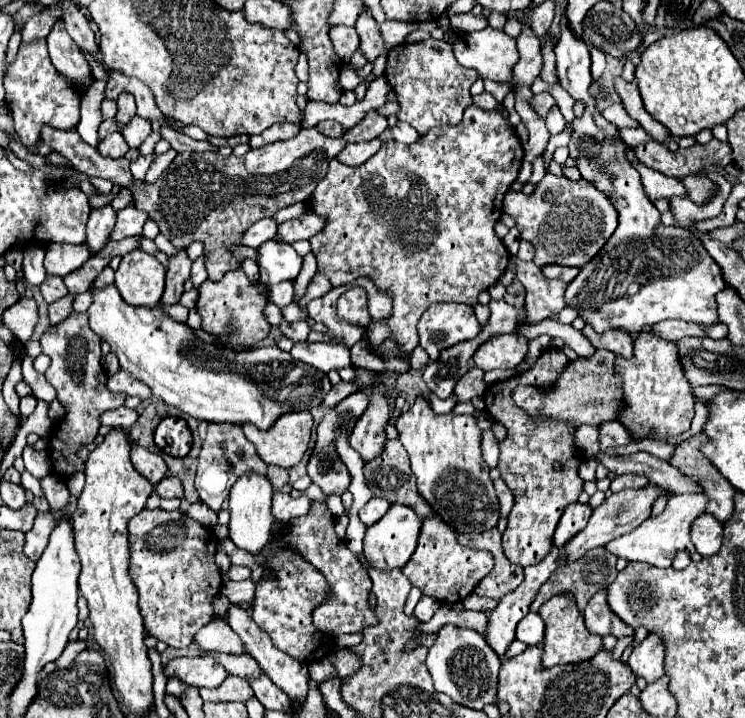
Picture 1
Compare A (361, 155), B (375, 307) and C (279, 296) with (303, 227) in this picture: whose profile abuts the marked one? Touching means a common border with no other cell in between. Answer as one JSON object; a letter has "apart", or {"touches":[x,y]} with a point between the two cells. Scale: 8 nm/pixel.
{"A":"apart","B":"apart","C":"apart"}

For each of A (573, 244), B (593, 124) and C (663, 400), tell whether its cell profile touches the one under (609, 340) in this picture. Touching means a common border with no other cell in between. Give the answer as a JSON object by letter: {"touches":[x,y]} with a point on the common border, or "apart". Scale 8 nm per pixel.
{"A":"apart","B":{"touches":[609,328]},"C":{"touches":[632,350]}}

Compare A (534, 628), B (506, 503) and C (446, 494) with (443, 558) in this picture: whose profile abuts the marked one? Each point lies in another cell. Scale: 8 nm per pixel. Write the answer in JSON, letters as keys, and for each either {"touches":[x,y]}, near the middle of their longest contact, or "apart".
{"A":"apart","B":"apart","C":{"touches":[447,523]}}

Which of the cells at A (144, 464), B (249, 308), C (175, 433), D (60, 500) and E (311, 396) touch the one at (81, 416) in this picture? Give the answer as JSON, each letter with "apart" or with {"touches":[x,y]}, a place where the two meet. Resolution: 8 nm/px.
{"A":"apart","B":"apart","C":"apart","D":{"touches":[58,477]},"E":{"touches":[90,326]}}

